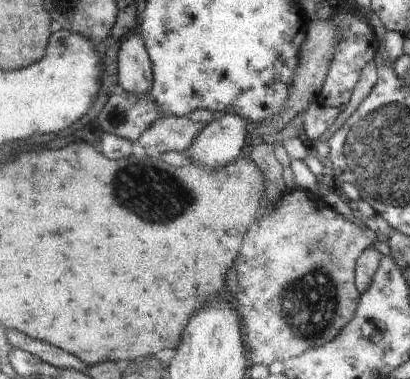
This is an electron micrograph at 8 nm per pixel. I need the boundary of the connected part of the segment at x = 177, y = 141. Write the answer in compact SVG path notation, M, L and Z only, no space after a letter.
M160 114L154 123L141 133L139 142L146 155L151 157L167 151L186 154L191 143L201 132L202 126L203 124L192 122L188 117Z

